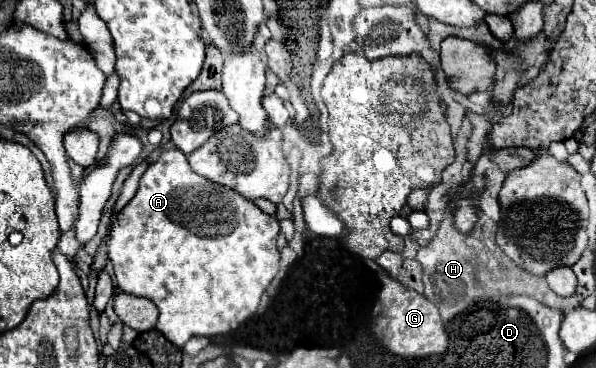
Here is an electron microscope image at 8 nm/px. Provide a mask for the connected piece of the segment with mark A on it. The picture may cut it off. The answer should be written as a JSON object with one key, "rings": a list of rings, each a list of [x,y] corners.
{"rings":[[[167,150],[143,172],[137,194],[115,216],[107,238],[107,256],[115,268],[117,288],[149,298],[161,310],[155,330],[181,348],[191,336],[225,336],[257,312],[261,294],[279,272],[277,234],[279,220],[275,216],[265,214],[239,192],[195,174],[181,150]]]}

